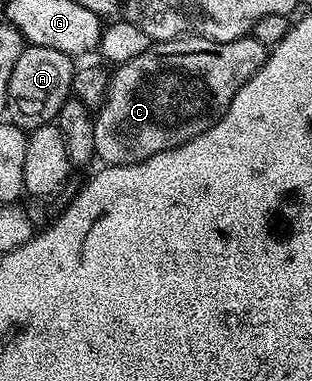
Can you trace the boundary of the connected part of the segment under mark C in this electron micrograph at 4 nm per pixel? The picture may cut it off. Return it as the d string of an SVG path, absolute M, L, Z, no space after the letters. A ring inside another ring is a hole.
M198 35L177 37L173 41L161 41L151 44L137 59L129 59L129 63L114 66L107 83L107 94L103 97L103 104L98 106L94 114L95 126L93 127L93 143L95 144L95 156L104 166L109 165L136 165L153 155L161 155L161 151L169 151L173 147L181 147L186 141L192 141L197 135L204 133L209 127L213 127L216 121L221 120L225 110L233 103L237 91L257 75L257 71L267 62L268 46L262 45L255 37L250 35L238 37L232 41L210 41Z

